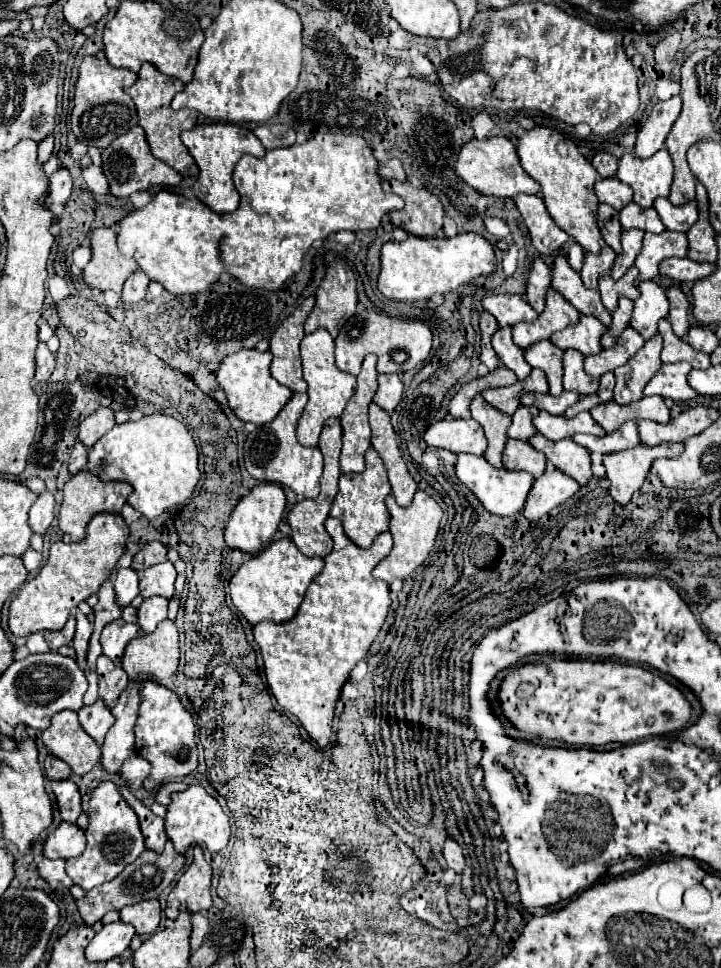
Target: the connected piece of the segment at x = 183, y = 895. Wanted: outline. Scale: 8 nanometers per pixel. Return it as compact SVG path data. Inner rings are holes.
M194 848L194 862L186 868L186 872L180 876L180 880L168 894L164 914L170 920L176 920L176 916L180 914L180 904L186 904L190 912L208 910L212 906L210 886L212 886L212 866L204 860L202 848Z

